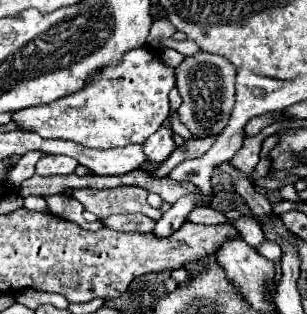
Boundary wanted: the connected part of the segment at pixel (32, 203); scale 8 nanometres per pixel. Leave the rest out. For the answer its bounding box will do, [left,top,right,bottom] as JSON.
[23,196,47,210]

